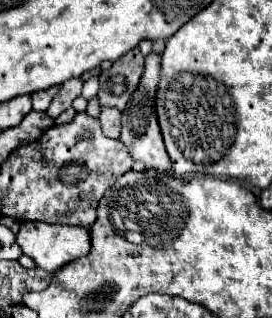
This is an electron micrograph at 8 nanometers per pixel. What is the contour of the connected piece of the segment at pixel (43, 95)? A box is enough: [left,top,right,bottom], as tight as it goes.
[31,86,59,110]

